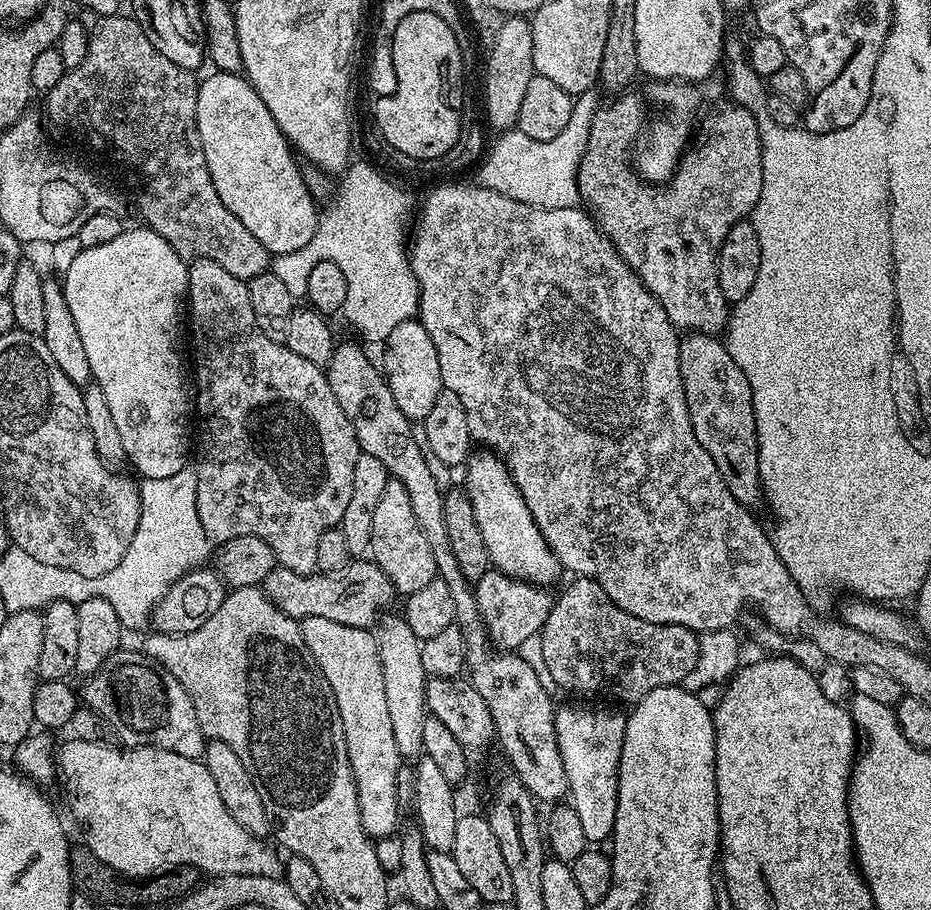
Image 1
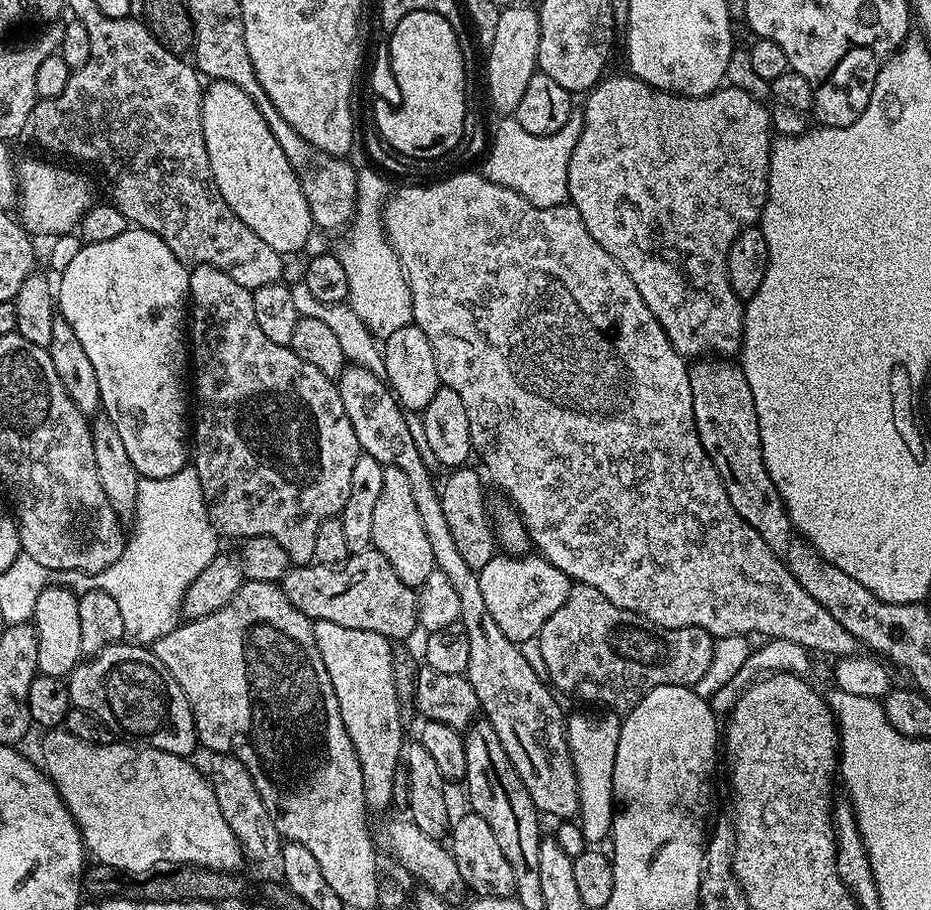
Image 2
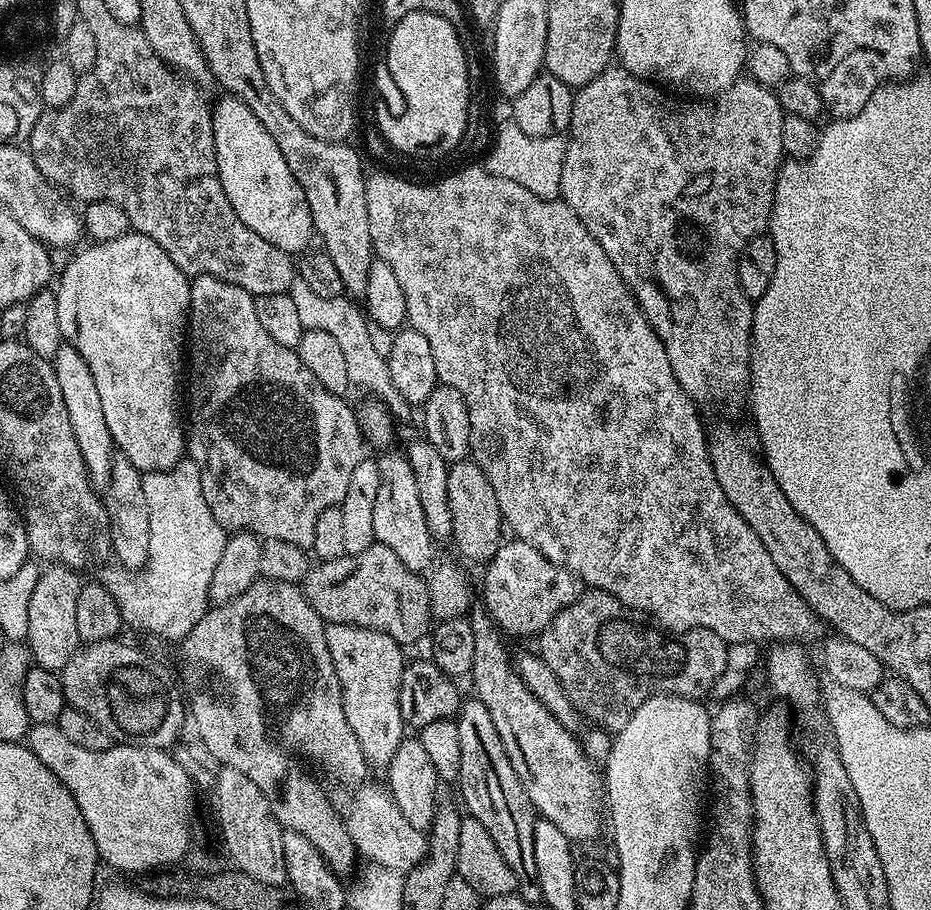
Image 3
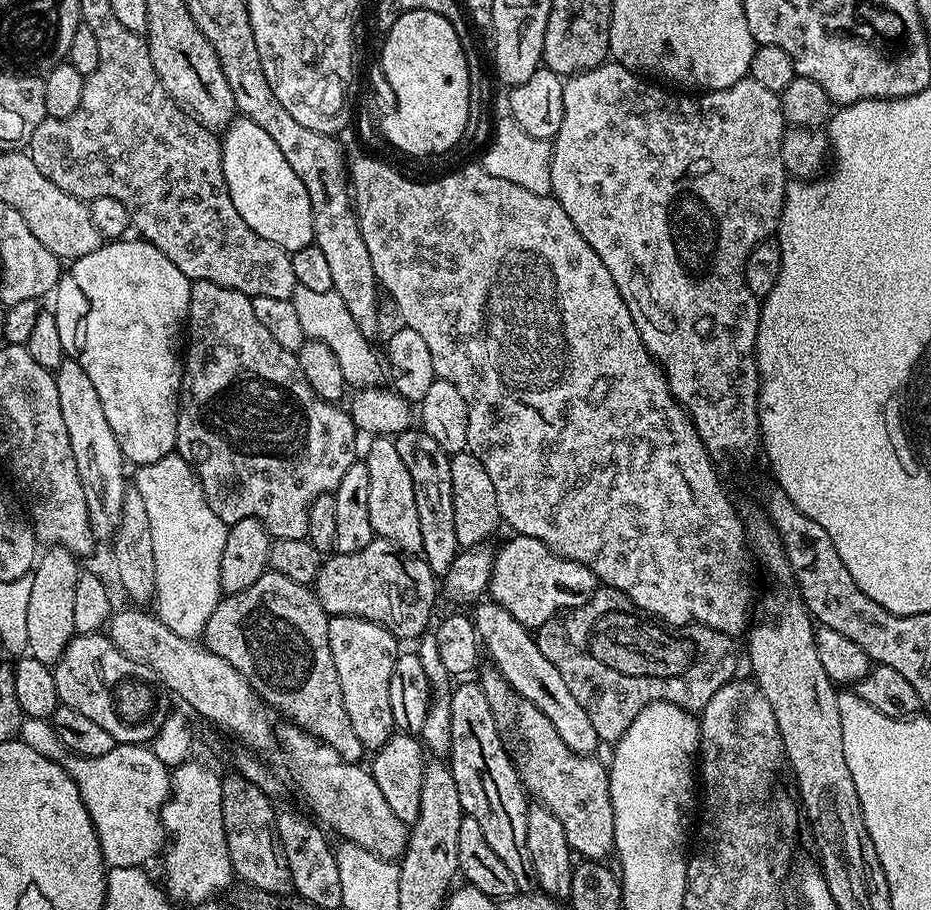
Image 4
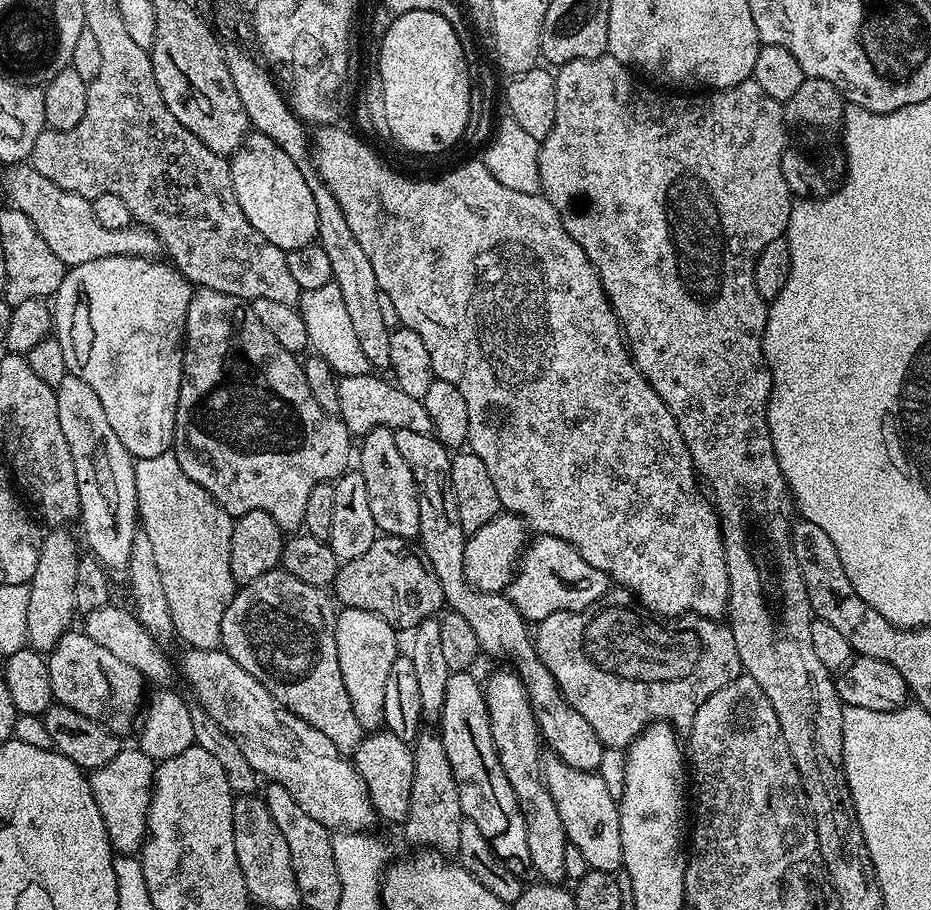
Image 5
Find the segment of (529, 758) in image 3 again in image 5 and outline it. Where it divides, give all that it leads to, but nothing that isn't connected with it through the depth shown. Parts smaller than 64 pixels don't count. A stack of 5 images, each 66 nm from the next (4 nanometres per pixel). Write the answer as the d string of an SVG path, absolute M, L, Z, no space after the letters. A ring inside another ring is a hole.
M548 754L542 760L544 784L550 790L550 798L554 798L554 806L558 806L558 818L562 818L562 826L568 835L568 843L573 849L580 851L587 867L594 872L610 872L615 874L624 867L622 854L622 826L620 810L614 788L600 777L599 771L583 772L574 770L574 766L566 766L555 754Z

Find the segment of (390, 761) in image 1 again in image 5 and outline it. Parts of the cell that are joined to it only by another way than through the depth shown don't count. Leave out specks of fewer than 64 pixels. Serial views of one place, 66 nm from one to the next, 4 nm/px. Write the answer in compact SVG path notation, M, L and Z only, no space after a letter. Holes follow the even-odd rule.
M358 614L358 646L354 644L354 674L352 674L352 692L350 706L354 706L354 718L365 733L371 734L384 723L384 703L386 702L386 678L390 666L398 655L396 649L397 629L391 628L378 614Z

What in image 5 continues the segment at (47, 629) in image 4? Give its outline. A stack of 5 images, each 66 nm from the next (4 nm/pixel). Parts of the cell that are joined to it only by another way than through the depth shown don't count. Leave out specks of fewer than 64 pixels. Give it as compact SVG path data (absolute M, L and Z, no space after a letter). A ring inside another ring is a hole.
M56 526L43 533L44 541L38 554L38 570L34 570L28 584L30 606L26 606L27 643L41 654L52 651L52 647L73 627L72 619L78 616L74 602L74 578L78 578L78 562L82 555L81 545L64 526Z

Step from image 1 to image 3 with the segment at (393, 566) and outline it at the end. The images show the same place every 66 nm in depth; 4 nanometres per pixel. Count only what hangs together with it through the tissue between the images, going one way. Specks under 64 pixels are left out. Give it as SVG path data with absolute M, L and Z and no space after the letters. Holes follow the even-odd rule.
M384 450L375 457L378 466L378 498L374 501L376 543L390 546L402 566L424 574L433 567L437 559L437 545L430 534L430 526L426 526L426 514L422 514L422 502L418 499L418 482L414 482L414 470L410 470L407 455L403 451L396 451Z

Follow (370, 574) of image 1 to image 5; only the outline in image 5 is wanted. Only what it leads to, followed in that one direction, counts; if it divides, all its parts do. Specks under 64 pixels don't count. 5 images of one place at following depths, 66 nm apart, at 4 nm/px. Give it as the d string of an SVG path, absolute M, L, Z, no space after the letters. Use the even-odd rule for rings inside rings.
M383 534L377 535L366 554L341 563L334 596L343 607L370 610L370 614L378 614L378 618L397 630L415 630L445 607L442 582L424 551L411 540Z

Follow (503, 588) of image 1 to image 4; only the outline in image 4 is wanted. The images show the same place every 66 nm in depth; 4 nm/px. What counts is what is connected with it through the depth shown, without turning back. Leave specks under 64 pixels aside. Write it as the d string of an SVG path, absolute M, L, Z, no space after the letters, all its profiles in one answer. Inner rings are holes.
M513 535L500 550L495 553L492 563L491 582L488 584L488 594L491 601L500 604L508 610L514 618L518 619L530 630L540 628L552 616L557 615L569 608L576 608L584 605L598 587L596 576L588 567L581 563L557 556L555 552L549 550L540 539L529 536Z

